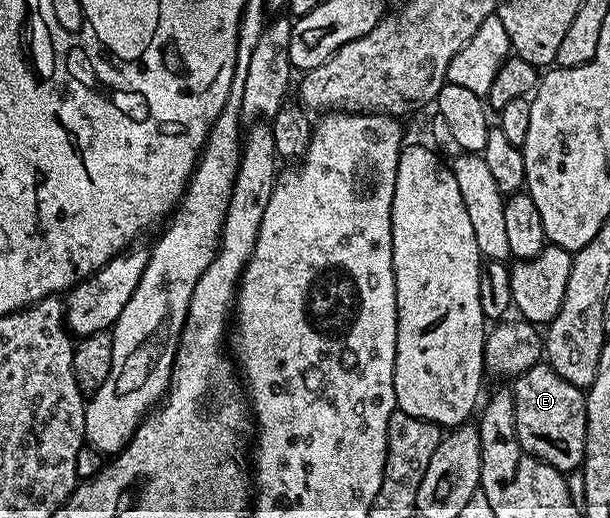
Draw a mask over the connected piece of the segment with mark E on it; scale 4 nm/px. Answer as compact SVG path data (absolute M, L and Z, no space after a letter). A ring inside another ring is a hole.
M540 361L534 367L523 371L513 380L513 383L514 420L522 448L560 472L577 472L586 457L586 396L583 388L564 381L564 377L560 377L560 373L553 371L545 361Z

